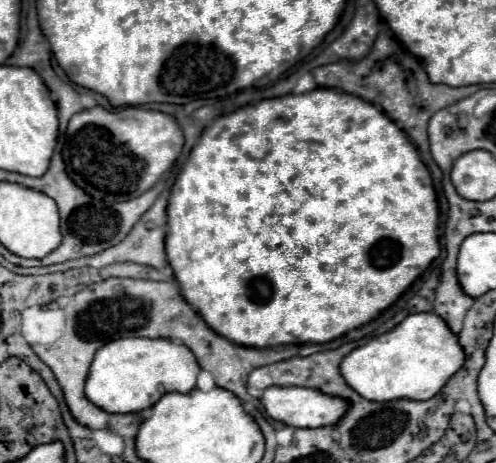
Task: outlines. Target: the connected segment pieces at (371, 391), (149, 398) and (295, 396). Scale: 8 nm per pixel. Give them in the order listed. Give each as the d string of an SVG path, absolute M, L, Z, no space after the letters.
M421 312L407 316L391 332L351 350L341 360L339 372L367 400L429 400L463 366L463 360L457 336L447 328L445 320L433 312Z
M119 338L97 350L85 382L85 396L109 414L143 412L169 392L191 392L199 372L193 352L183 344L163 338Z
M271 386L263 390L263 396L259 398L261 404L265 406L265 412L271 420L277 420L285 426L291 428L319 428L319 426L329 426L335 424L347 410L347 402L341 398L327 396L319 390L311 388L297 388L297 386Z

